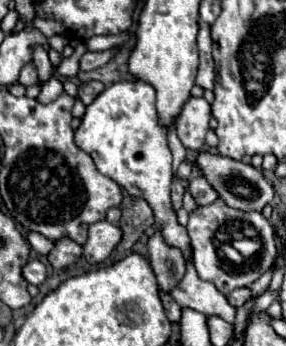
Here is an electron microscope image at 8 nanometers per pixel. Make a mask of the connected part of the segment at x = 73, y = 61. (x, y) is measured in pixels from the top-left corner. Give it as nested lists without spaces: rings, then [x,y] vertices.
[[[73,54],[71,58],[63,58],[61,66],[57,68],[57,74],[73,78],[79,72],[79,54]]]

